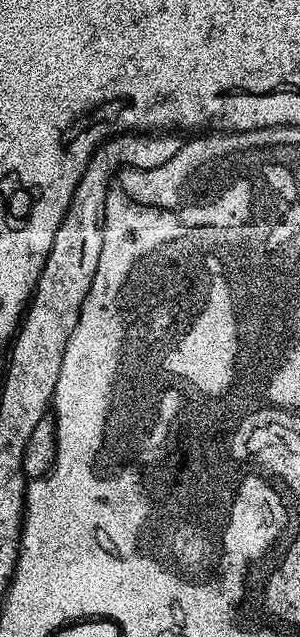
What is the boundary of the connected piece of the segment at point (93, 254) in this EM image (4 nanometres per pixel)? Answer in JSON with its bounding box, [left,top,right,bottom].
[22,133,183,333]

